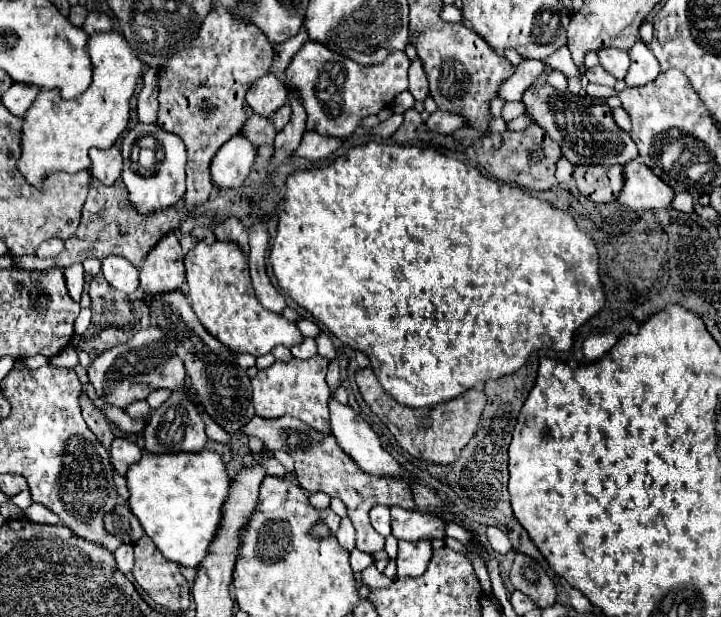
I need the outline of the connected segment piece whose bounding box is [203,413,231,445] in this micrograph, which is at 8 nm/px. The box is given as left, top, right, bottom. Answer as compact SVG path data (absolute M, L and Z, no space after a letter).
M203 413L203 419L205 419L205 425L207 425L207 435L209 435L209 439L213 439L213 441L219 441L219 443L225 443L225 445L229 445L229 435L215 423L215 421L211 421L211 417L207 415L207 413Z

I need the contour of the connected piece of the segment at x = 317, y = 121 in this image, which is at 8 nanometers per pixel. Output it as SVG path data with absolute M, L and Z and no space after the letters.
M307 41L285 69L285 85L305 107L307 129L331 137L349 137L367 115L377 115L401 91L407 89L409 59L403 51L391 53L383 65L361 67L359 63L331 53L327 47Z

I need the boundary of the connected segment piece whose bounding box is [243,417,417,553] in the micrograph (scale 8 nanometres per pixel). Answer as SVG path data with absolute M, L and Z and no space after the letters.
M253 417L245 427L243 427L245 435L255 435L259 437L267 449L277 451L283 449L287 451L297 465L297 481L299 485L309 491L321 491L327 493L329 497L339 497L345 507L347 507L347 515L355 525L357 531L357 549L365 551L365 553L375 553L379 549L385 547L385 539L371 527L369 523L369 511L375 505L399 505L405 509L417 509L413 497L411 497L411 489L407 479L401 477L375 477L371 473L365 473L363 469L359 469L359 465L355 465L355 461L341 451L341 447L337 445L335 437L323 435L315 429L311 429L307 423L295 419L295 417L279 417L279 419L263 419L263 417Z

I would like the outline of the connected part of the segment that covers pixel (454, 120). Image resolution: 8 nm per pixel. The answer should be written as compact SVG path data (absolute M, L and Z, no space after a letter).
M437 109L437 111L429 117L427 127L429 127L431 131L443 133L443 135L451 135L451 133L455 133L457 129L467 127L467 121L465 121L461 115L445 113L445 111L439 111L439 109Z

